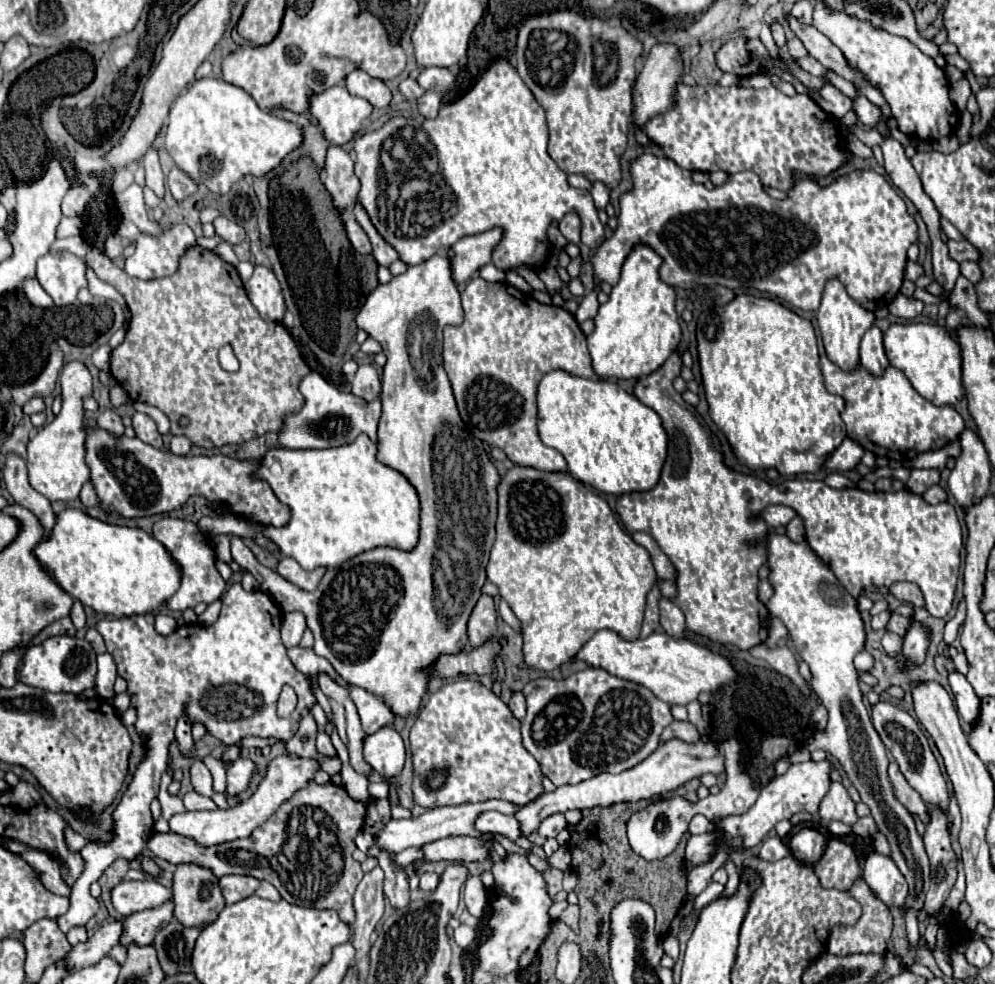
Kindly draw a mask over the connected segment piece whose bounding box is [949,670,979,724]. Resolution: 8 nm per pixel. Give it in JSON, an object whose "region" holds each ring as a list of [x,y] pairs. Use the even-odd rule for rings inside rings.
{"region":[[[949,670],[949,686],[955,694],[959,714],[965,718],[965,722],[975,722],[975,714],[979,714],[979,696],[973,692],[967,678],[957,670]]]}

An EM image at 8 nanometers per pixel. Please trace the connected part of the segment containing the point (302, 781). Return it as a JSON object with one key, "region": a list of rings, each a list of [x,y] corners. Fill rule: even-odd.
{"region":[[[277,756],[267,764],[265,776],[259,782],[257,790],[245,798],[239,800],[235,806],[221,810],[217,808],[215,812],[185,812],[185,814],[175,814],[169,820],[169,828],[171,832],[183,834],[193,838],[195,842],[199,842],[201,846],[213,846],[213,844],[221,844],[221,842],[231,842],[237,838],[247,838],[257,826],[261,826],[263,822],[267,822],[283,802],[291,800],[291,796],[297,790],[303,790],[309,786],[309,782],[315,778],[315,774],[321,770],[321,764],[317,758],[299,758],[299,756]]]}

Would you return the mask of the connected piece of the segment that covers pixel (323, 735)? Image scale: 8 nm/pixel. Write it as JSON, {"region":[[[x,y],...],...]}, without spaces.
{"region":[[[317,732],[317,750],[319,750],[323,756],[331,756],[331,758],[337,756],[337,752],[335,752],[335,748],[333,748],[331,738],[329,738],[327,732]]]}

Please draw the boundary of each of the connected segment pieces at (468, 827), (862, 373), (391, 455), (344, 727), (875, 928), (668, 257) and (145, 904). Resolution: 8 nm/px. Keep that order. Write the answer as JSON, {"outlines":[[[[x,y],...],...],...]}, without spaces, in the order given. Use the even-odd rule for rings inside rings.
{"outlines":[[[[485,800],[485,802],[475,802],[475,804],[459,804],[459,806],[441,806],[441,808],[433,808],[427,810],[425,814],[421,814],[419,818],[409,818],[409,820],[389,820],[385,824],[385,828],[375,836],[375,840],[379,842],[381,848],[389,850],[389,852],[403,852],[409,846],[423,846],[441,838],[449,838],[449,836],[475,836],[475,820],[479,818],[479,814],[489,812],[489,810],[497,810],[503,814],[515,814],[517,810],[521,810],[523,806],[507,802],[507,800]]],[[[825,354],[821,356],[821,370],[825,386],[831,394],[839,394],[845,400],[841,418],[847,426],[847,436],[875,456],[891,460],[911,460],[921,452],[939,450],[959,438],[963,432],[963,418],[953,406],[935,406],[921,398],[903,370],[887,366],[881,376],[873,376],[861,364],[855,370],[841,370]]],[[[433,254],[417,266],[409,266],[407,272],[391,278],[387,284],[379,284],[367,296],[357,314],[357,326],[375,338],[387,356],[381,376],[383,414],[377,434],[377,460],[401,472],[417,490],[421,500],[421,534],[411,552],[389,546],[371,548],[341,566],[329,568],[317,590],[305,592],[277,572],[261,566],[241,538],[231,538],[233,560],[255,576],[259,588],[277,602],[281,612],[305,614],[307,628],[315,636],[315,654],[327,658],[347,684],[365,688],[367,692],[379,696],[397,716],[409,716],[419,708],[421,696],[427,688],[427,678],[419,672],[421,668],[429,666],[439,654],[455,654],[469,646],[467,620],[487,580],[485,564],[495,540],[497,484],[501,478],[497,468],[491,464],[483,442],[469,436],[465,424],[461,422],[441,358],[443,328],[459,326],[461,322],[463,308],[457,284],[453,280],[451,260],[441,254]]],[[[321,672],[317,680],[319,680],[321,692],[327,696],[327,700],[331,704],[331,708],[333,708],[333,718],[335,718],[337,732],[339,732],[343,744],[349,750],[349,764],[353,766],[353,770],[357,774],[369,776],[373,770],[363,760],[363,752],[361,752],[365,732],[361,728],[359,714],[357,714],[357,708],[355,708],[353,698],[351,698],[349,686],[345,682],[339,682],[339,680],[331,678],[325,672]]],[[[859,880],[855,886],[851,886],[849,894],[863,906],[863,914],[855,926],[835,926],[831,930],[831,938],[827,942],[829,952],[835,956],[851,956],[851,954],[871,954],[871,952],[885,952],[887,950],[887,940],[891,936],[893,918],[890,910],[871,890],[869,886]]],[[[643,154],[639,156],[633,164],[631,164],[631,176],[633,176],[633,192],[629,194],[623,194],[621,196],[621,214],[619,214],[619,226],[617,230],[613,232],[613,236],[609,240],[605,240],[593,254],[591,258],[591,264],[593,264],[593,272],[595,276],[599,278],[599,282],[607,282],[611,286],[615,286],[619,282],[621,275],[621,266],[623,266],[623,260],[625,256],[631,252],[631,248],[639,242],[645,242],[649,244],[661,258],[663,258],[663,266],[661,266],[661,278],[675,286],[675,288],[695,288],[695,286],[709,286],[709,284],[719,284],[719,286],[727,286],[727,288],[733,288],[737,290],[761,290],[761,292],[769,292],[773,296],[777,296],[779,300],[787,300],[789,304],[801,308],[801,310],[817,310],[819,308],[819,300],[821,300],[821,294],[823,294],[823,288],[825,288],[825,282],[829,278],[839,278],[845,286],[847,286],[847,292],[851,294],[851,298],[855,298],[861,306],[865,306],[867,310],[879,310],[883,306],[887,306],[895,294],[899,292],[901,284],[903,284],[903,276],[905,276],[905,264],[907,264],[907,250],[909,246],[917,240],[917,224],[913,220],[913,216],[907,212],[907,206],[903,202],[903,198],[893,190],[893,186],[877,172],[873,170],[865,170],[865,172],[853,172],[849,176],[841,176],[837,178],[833,184],[829,186],[819,186],[817,182],[799,182],[799,186],[795,186],[795,190],[789,192],[789,198],[787,200],[773,200],[757,174],[753,172],[739,172],[739,174],[733,174],[727,178],[727,182],[723,186],[717,186],[713,190],[707,190],[703,184],[695,184],[691,180],[691,172],[689,170],[683,170],[679,166],[675,166],[675,162],[671,162],[669,158],[657,158],[653,154]]],[[[145,878],[137,882],[123,880],[111,890],[111,902],[115,910],[123,916],[129,916],[145,908],[157,908],[169,898],[171,898],[171,890],[153,878]]]]}

